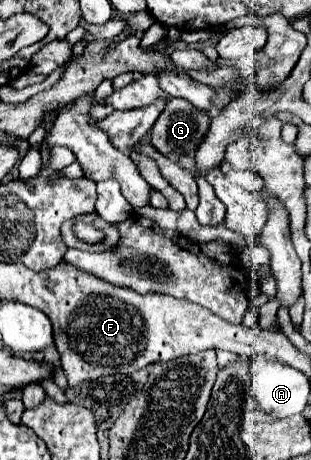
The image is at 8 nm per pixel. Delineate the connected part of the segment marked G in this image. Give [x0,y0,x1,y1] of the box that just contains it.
[151,99,209,161]

